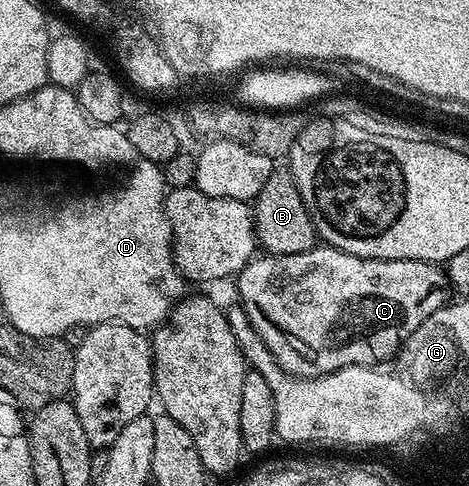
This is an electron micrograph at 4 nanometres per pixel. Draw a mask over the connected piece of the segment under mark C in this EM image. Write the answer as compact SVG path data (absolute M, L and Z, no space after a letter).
M316 245L305 253L297 253L296 255L268 255L256 257L239 272L237 276L239 291L245 291L245 295L249 295L251 299L255 299L259 303L261 293L265 299L275 299L273 293L293 293L297 299L299 295L299 285L301 289L305 287L307 291L311 291L311 295L323 293L327 301L323 301L323 305L331 303L331 295L335 295L335 309L331 311L339 311L341 317L347 319L347 327L349 327L349 345L345 345L345 359L353 359L353 367L375 367L376 365L387 365L395 359L404 338L426 318L429 318L434 311L438 311L440 307L448 302L449 296L449 279L445 274L444 268L437 263L429 263L426 259L362 259L359 255L350 255L344 251L337 250L336 247L328 247L326 245Z

